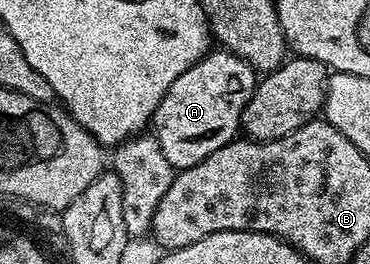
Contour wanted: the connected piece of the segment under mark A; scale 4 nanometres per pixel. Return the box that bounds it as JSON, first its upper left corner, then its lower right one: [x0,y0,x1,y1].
[150,48,257,171]

